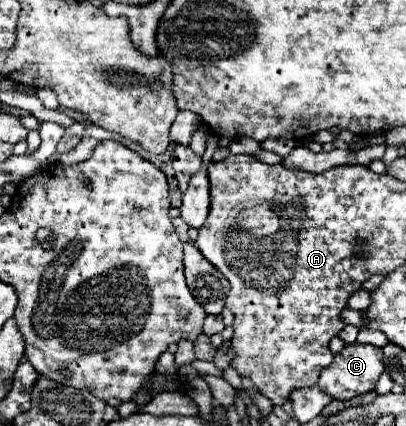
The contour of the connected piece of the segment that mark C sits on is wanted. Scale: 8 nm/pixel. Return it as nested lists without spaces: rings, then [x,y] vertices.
[[[353,343],[353,345],[345,345],[339,353],[335,353],[333,363],[321,371],[317,387],[321,387],[321,391],[325,391],[335,399],[353,399],[357,395],[373,391],[383,371],[385,371],[385,363],[383,363],[383,351],[379,347]]]

